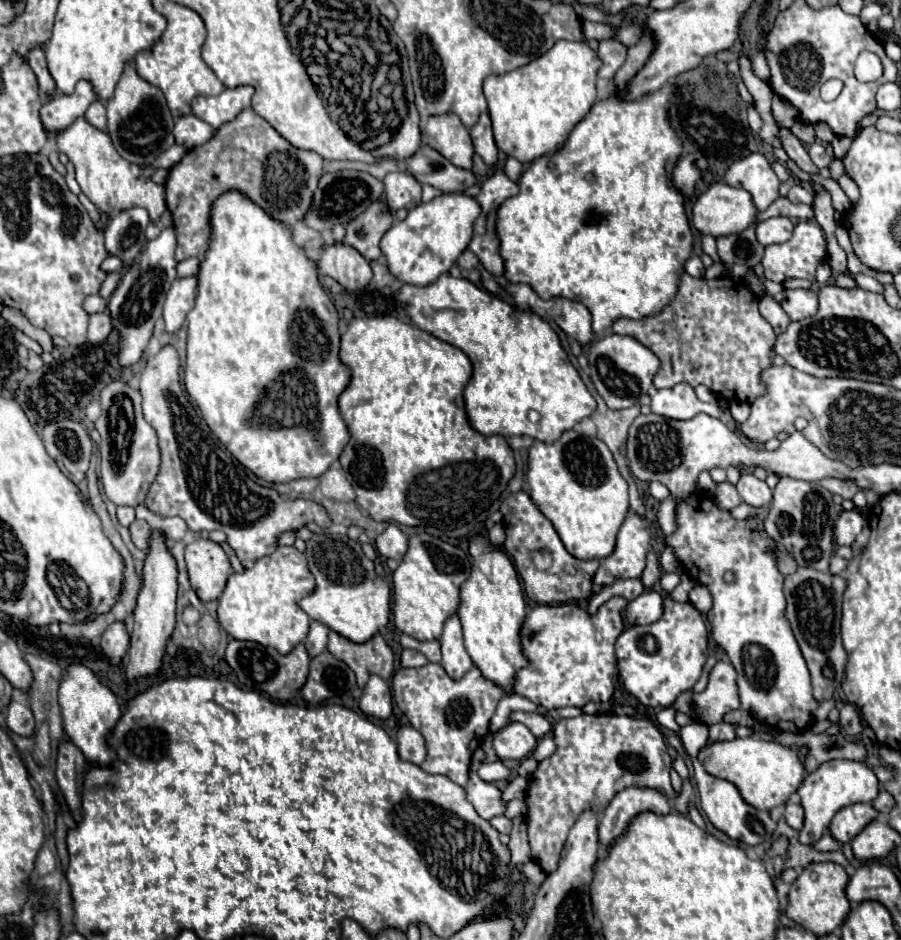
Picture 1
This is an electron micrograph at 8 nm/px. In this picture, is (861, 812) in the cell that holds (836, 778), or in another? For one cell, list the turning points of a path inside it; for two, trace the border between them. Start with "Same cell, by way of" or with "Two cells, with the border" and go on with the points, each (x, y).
Two cells, with the border (829, 830), (832, 819), (836, 816), (836, 813), (840, 811), (840, 809), (848, 807), (848, 805), (855, 805), (856, 803), (872, 804)

